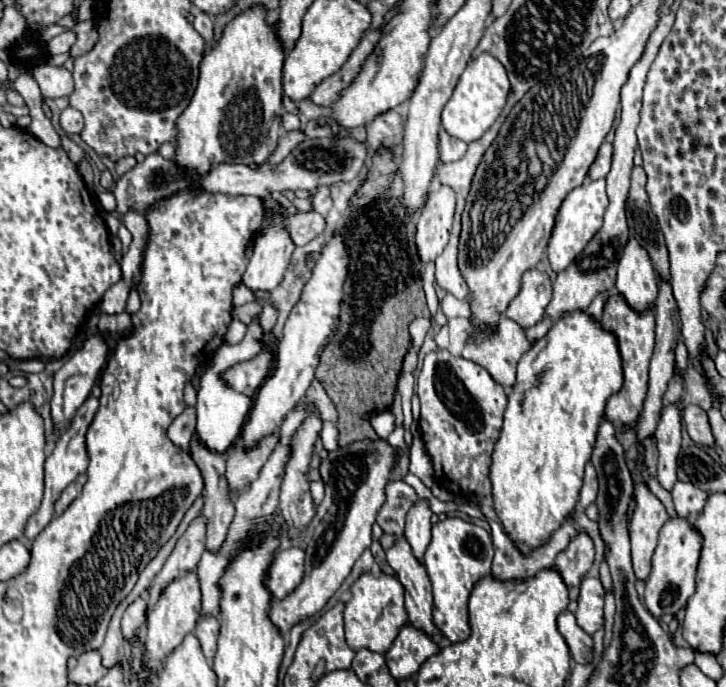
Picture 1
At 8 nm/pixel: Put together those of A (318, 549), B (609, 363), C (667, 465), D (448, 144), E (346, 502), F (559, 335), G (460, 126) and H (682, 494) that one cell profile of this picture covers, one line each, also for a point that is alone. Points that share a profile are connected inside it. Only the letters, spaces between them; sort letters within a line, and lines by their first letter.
A E
B F
C
D
G
H

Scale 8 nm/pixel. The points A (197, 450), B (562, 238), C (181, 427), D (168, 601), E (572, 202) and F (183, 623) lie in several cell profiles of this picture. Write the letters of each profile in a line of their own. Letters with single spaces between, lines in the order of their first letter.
A
B E
C
D F

